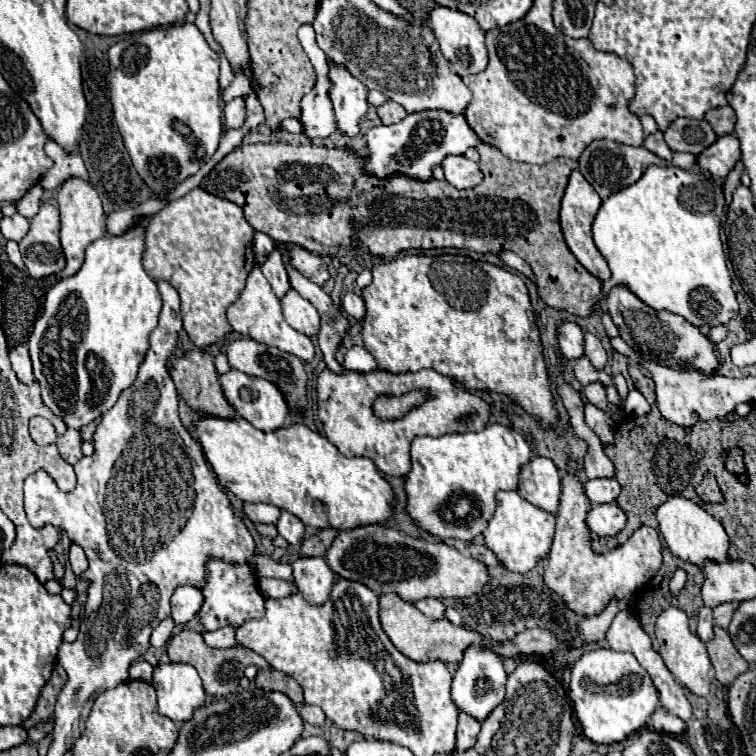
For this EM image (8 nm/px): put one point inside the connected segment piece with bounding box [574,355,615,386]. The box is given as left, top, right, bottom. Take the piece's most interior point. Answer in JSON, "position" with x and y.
{"position":[585,373]}

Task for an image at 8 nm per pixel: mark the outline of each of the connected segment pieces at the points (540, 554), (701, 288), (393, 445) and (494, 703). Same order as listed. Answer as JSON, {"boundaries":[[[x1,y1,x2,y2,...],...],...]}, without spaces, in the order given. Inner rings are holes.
{"boundaries":[[[498,491,496,493,496,513,492,521,488,523,488,529,484,531,486,547,492,549,504,567,508,571,516,573,526,573,530,571,540,559,544,559,550,551,552,537,554,537,554,525,556,517,552,513,546,513,532,503,528,503,518,491]],[[652,165,634,185,610,195,602,203,592,225,594,243,602,257,608,261,612,271,612,279,602,283,600,299,594,306,594,311,600,310,600,302,612,287,626,285,636,297,640,297,652,309,672,311,698,327,716,327,736,317,738,301,732,291,732,279,726,267,726,257,720,241,724,205,726,201,722,187,714,179,672,165]],[[324,369,318,375,318,383,316,383,316,391,318,391,318,417,324,425,324,433,328,437,328,441,332,445,336,445,336,449,346,455,346,457,368,457,376,463,376,467,384,473,384,475,392,475,392,477,406,477,410,471,410,443,414,437,418,435,428,435,428,437,440,437,446,433,466,433,466,431,482,431,488,423,490,417,490,407,488,403,484,403,480,397,466,393,462,387,458,387,452,379,436,373,434,369,422,369,418,373,388,373,388,371,370,371,370,373,358,373,358,371,346,371,344,375,336,375,330,369],[412,389,426,389,430,393,430,399,412,409,406,417,398,419,398,421,382,421,372,413,372,403,378,395,404,395]],[[468,647,452,681,452,701,456,703,460,713,472,715,472,719,476,721,484,721,504,701,504,687,506,671,502,661,490,649]]]}

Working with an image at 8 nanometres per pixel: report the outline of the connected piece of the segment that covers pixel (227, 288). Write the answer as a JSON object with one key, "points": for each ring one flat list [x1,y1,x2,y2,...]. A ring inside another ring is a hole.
{"points":[[194,187,190,193,168,203,162,211,158,211,144,233,146,249,142,255,142,265,154,281,164,279,178,291,182,301,180,315,184,321,184,331,188,333,190,341,200,349,216,343,220,337,232,331,226,319,226,309,240,297,246,285,246,277,254,267,252,235,254,229,246,221,240,205,228,199,220,199,218,195,212,195,200,187]]}

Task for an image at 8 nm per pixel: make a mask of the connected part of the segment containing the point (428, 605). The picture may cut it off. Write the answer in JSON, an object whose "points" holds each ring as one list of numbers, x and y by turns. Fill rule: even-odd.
{"points":[[422,599,414,603,428,619,444,619,444,605,440,599]]}

